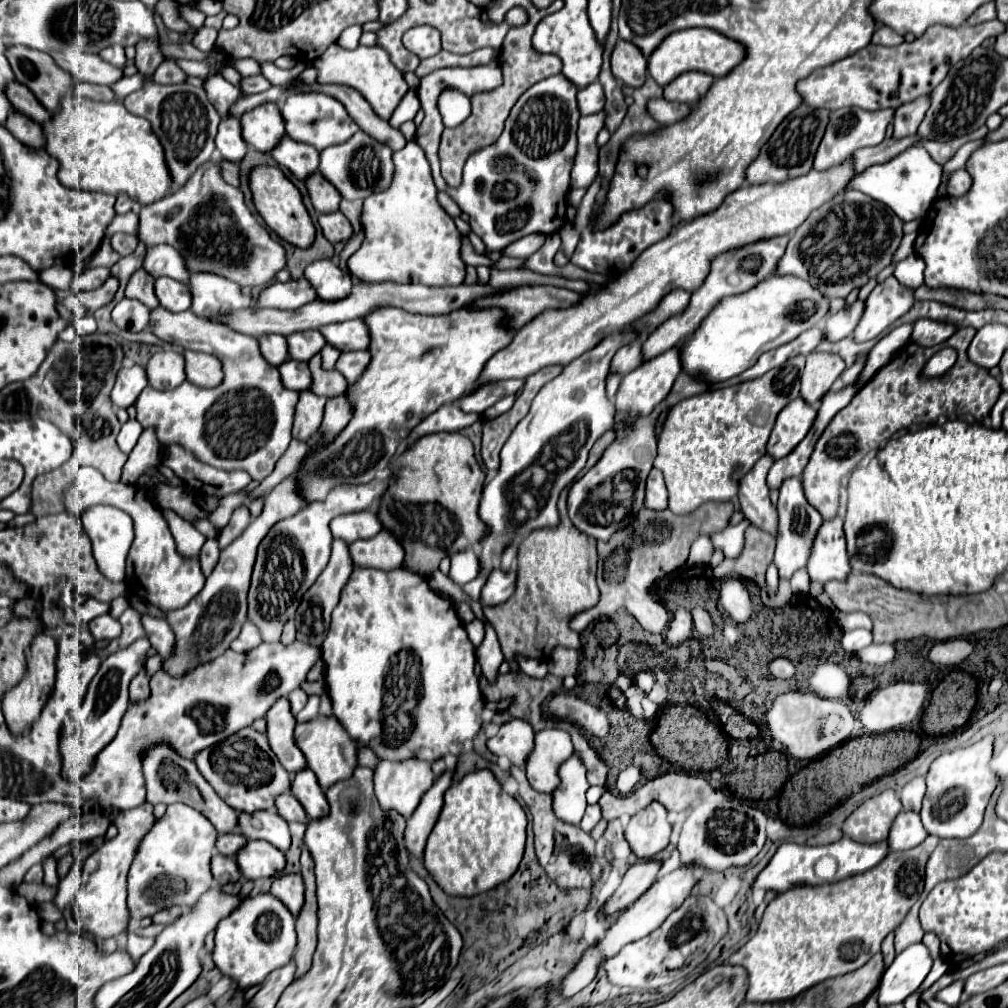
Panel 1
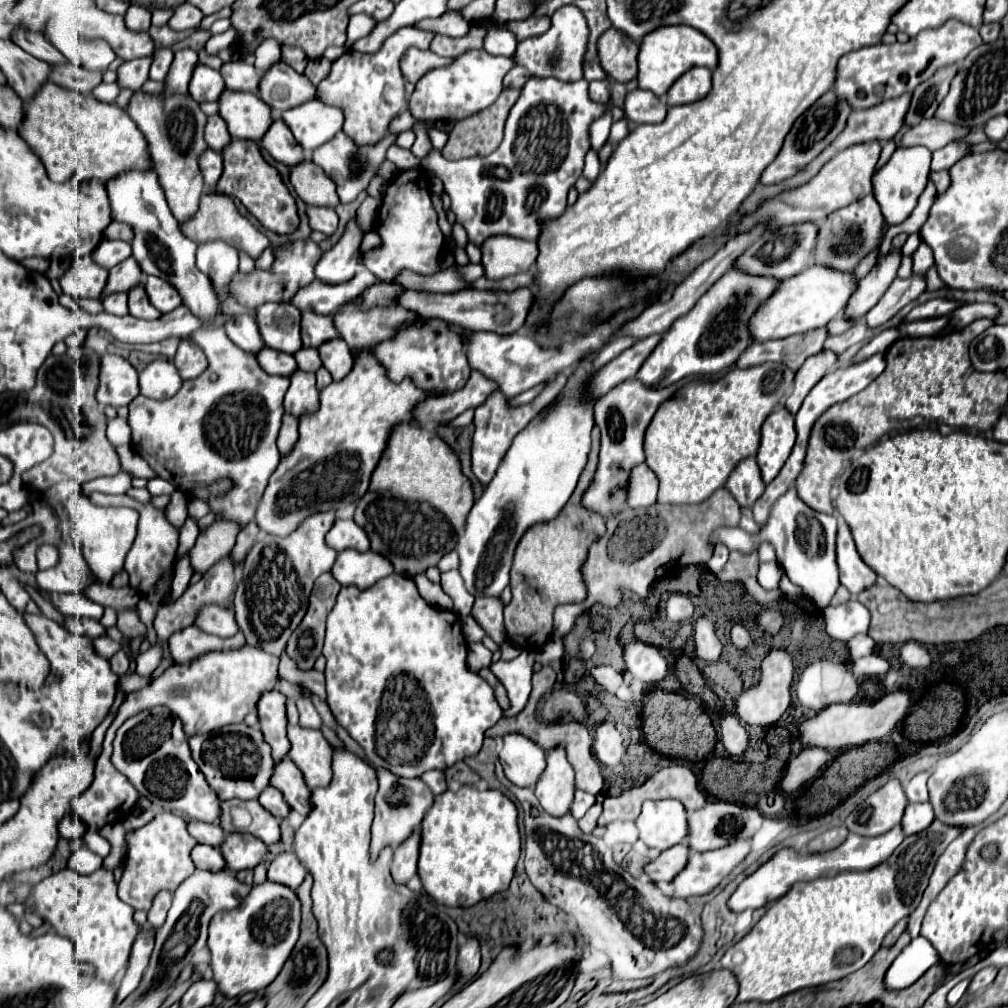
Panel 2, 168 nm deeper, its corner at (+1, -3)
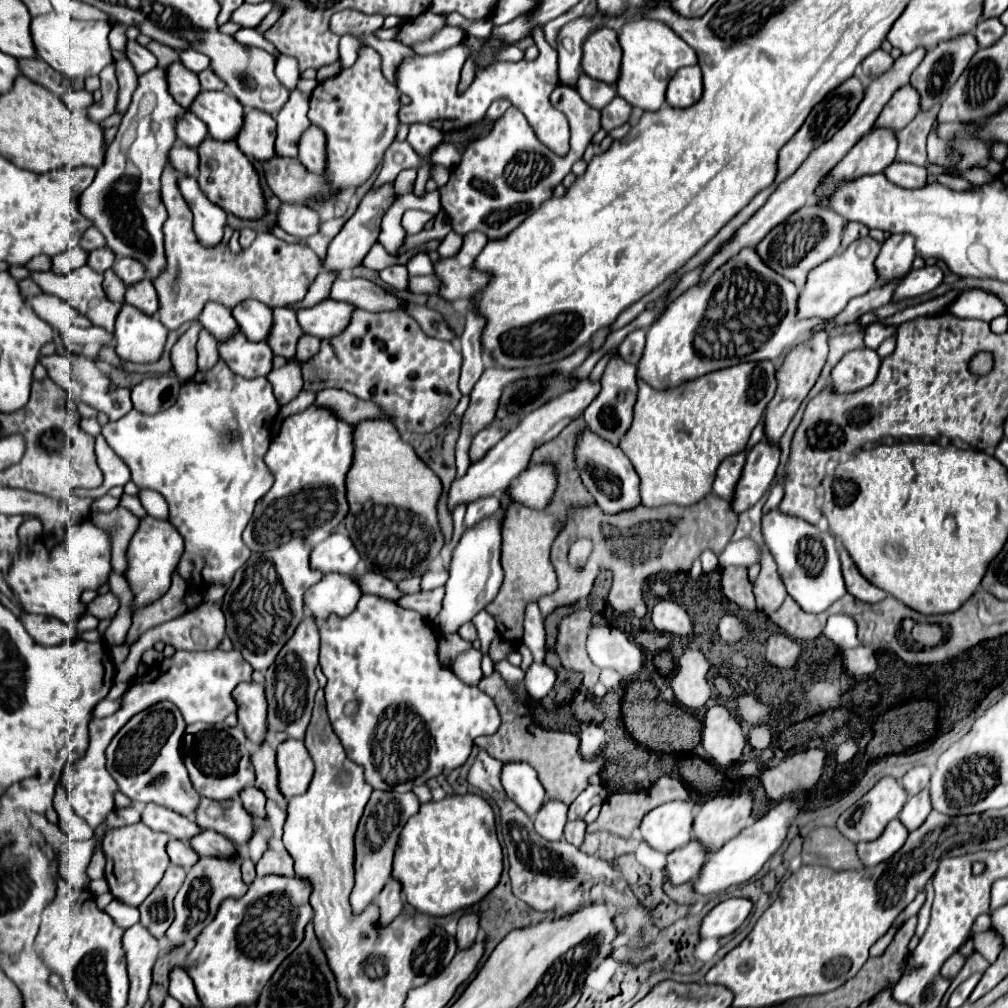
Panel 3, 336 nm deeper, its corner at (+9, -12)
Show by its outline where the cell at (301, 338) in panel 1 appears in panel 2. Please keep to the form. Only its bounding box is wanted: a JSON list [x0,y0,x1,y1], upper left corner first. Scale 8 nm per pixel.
[255,303,301,353]

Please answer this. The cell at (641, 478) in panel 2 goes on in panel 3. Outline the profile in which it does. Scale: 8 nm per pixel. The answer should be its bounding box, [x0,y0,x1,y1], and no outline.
[577,432,641,514]

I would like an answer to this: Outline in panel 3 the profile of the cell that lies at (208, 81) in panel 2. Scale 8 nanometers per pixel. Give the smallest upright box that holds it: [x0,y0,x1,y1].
[169,62,201,108]

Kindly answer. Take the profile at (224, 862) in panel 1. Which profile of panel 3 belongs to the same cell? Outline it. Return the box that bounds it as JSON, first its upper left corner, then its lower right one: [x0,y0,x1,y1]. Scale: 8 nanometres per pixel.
[167,840,199,870]

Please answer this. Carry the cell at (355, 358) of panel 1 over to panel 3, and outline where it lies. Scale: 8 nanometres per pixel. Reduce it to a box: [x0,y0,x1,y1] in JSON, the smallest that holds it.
[297,334,321,362]

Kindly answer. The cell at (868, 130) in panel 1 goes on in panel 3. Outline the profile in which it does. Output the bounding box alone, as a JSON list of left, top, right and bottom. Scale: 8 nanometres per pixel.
[873,84,919,132]

